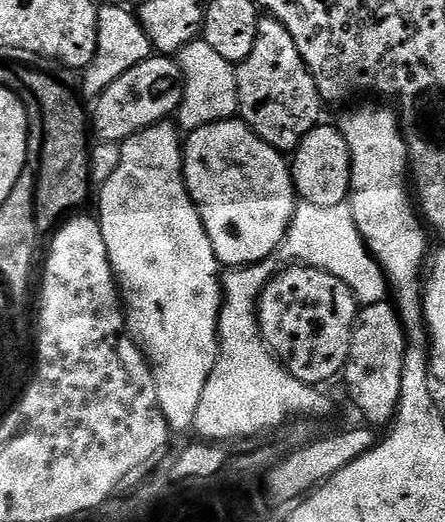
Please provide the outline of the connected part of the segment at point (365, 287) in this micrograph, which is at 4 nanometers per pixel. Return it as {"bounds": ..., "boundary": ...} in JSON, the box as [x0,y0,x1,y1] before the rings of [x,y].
{"bounds":[279,201,383,300],"boundary":[[[298,201],[297,210],[293,213],[293,219],[289,225],[289,231],[286,232],[285,239],[280,244],[279,254],[280,257],[289,258],[285,260],[302,260],[304,263],[331,272],[333,276],[339,276],[355,291],[358,299],[377,300],[382,297],[383,275],[381,266],[378,262],[374,262],[373,255],[365,246],[363,236],[357,231],[355,216],[345,202],[340,202],[334,206],[320,206],[319,204]]]}

